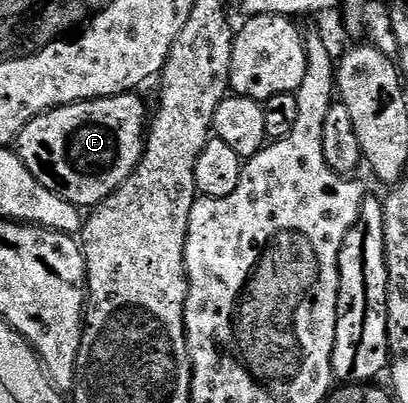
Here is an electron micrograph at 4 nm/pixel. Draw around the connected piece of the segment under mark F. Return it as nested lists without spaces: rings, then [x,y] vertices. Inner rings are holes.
[[[137,93],[74,102],[36,116],[18,133],[18,158],[48,188],[79,208],[98,206],[138,167],[146,149],[148,110]]]

